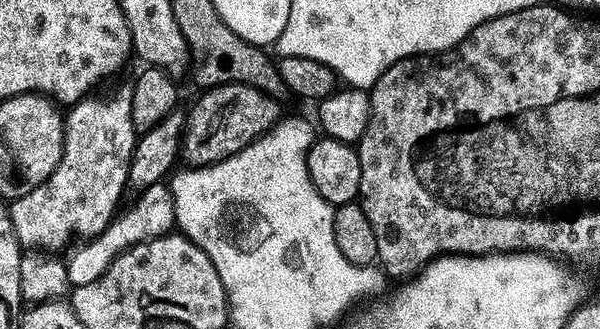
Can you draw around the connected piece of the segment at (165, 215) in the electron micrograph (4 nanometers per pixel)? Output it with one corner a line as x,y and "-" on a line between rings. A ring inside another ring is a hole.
161,184
149,187
141,191
137,197
138,203
135,206
128,207
129,205
127,205
99,238
89,239
85,244
79,245
82,247
71,256
70,260
68,259
71,287
77,288
100,280
100,276
104,276
104,272
108,272
110,265
121,254
128,252
133,246
162,238
175,229
174,197
170,194
169,185

